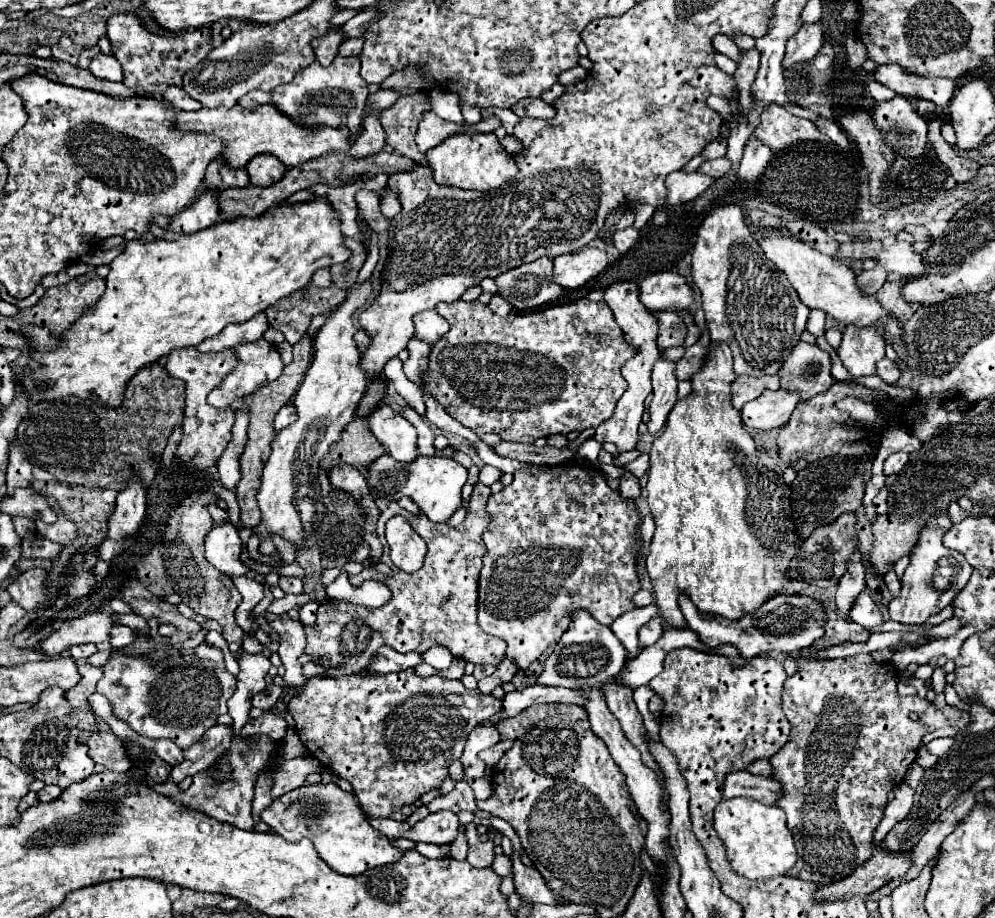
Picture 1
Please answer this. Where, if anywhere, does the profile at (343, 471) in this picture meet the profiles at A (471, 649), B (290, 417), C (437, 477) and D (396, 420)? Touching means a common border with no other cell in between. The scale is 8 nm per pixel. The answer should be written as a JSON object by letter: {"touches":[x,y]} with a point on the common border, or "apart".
{"A":{"touches":[377,539]},"B":"apart","C":{"touches":[368,485]},"D":"apart"}

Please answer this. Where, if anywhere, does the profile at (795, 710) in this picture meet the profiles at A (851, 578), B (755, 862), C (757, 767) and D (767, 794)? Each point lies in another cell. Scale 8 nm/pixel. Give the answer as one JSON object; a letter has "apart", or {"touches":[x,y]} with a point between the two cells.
{"A":{"touches":[842,615]},"B":{"touches":[792,837]},"C":{"touches":[771,767]},"D":{"touches":[780,788]}}

